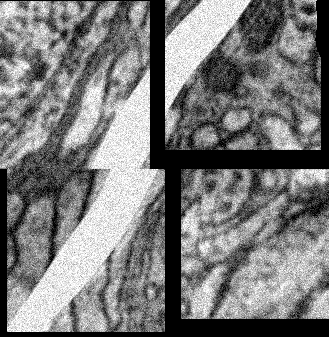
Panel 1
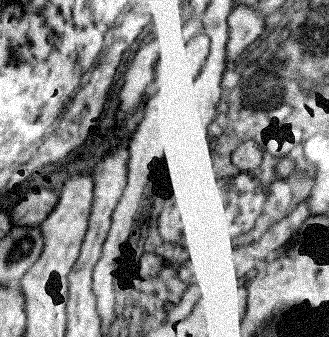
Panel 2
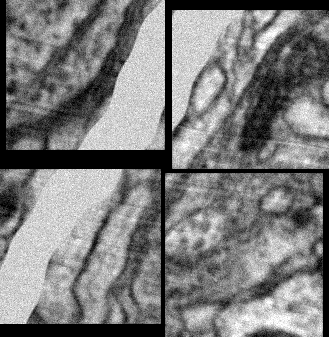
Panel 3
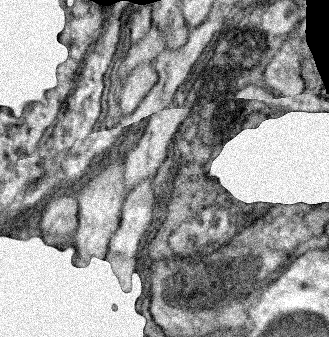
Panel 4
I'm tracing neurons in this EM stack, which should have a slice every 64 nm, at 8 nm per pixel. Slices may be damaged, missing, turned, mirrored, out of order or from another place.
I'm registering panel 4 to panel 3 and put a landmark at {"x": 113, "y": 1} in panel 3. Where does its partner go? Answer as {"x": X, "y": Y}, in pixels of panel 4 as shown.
{"x": 90, "y": 70}

